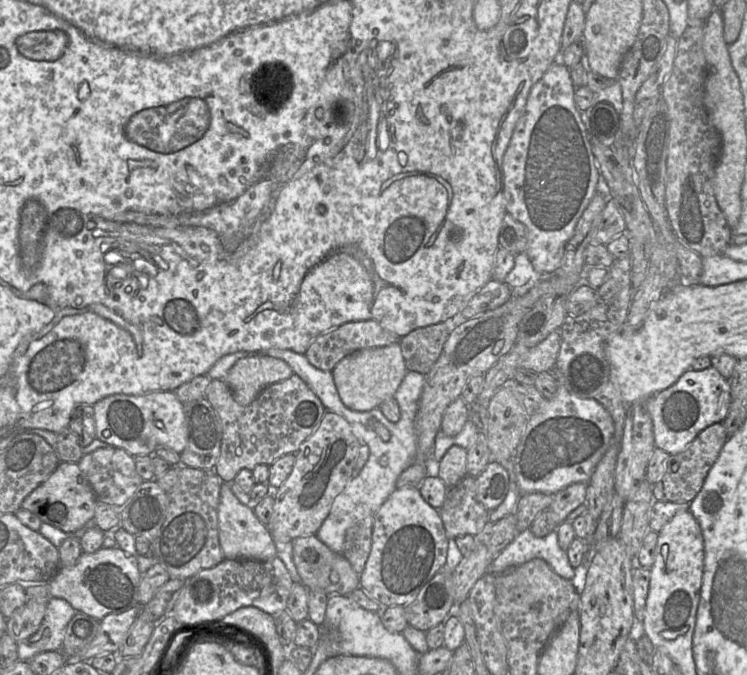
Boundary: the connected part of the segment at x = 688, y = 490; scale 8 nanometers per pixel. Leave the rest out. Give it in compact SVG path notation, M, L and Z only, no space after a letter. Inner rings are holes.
M714 423L701 431L683 451L669 455L662 477L652 486L654 501L690 503L702 488L728 437L723 423Z

